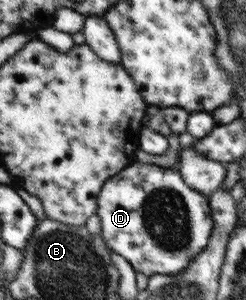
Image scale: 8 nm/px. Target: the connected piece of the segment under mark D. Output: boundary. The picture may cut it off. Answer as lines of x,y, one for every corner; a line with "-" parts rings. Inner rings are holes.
134,163
133,165
128,165
123,168
122,171
116,173
115,176
111,176
109,180
106,180
105,186
102,187
101,191
98,193
97,204
97,211
94,215
97,215
99,218
99,236
105,241
107,249
110,249
113,255
120,255
137,273
141,273
141,275
145,275
145,277
148,278
155,273
165,273
171,276
184,271
184,269
190,265
191,260
207,247
208,239
210,239
212,229
214,229
214,221
210,216
211,209
209,206
209,198
199,193
197,190
192,190
190,186
182,180
182,176
177,169
161,168
155,164

